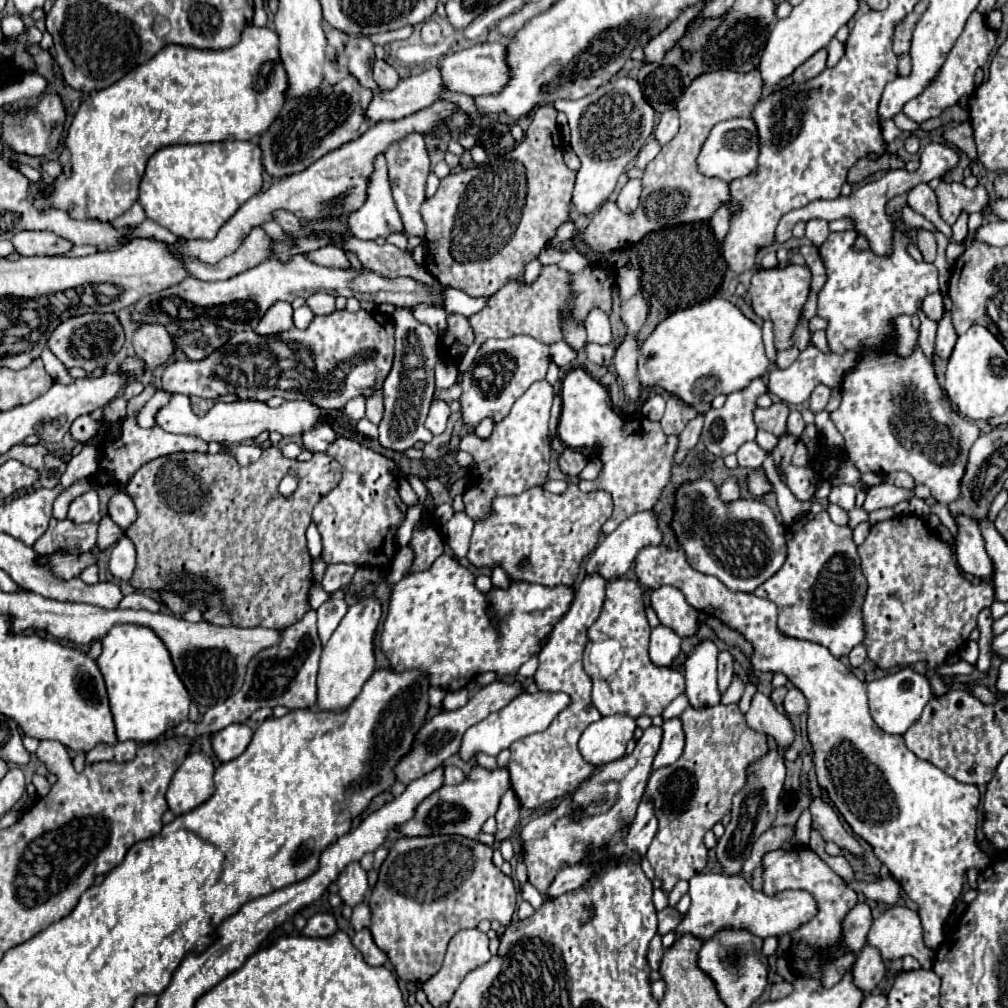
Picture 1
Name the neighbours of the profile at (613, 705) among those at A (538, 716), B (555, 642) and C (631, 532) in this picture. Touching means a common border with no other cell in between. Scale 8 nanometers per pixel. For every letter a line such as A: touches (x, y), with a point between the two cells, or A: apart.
A: apart
B: touches (599, 612)
C: touches (617, 577)

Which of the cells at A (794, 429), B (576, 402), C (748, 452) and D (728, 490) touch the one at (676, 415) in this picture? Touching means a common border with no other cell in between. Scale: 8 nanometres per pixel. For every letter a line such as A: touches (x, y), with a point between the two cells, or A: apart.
A: apart
B: touches (664, 431)
C: apart
D: apart

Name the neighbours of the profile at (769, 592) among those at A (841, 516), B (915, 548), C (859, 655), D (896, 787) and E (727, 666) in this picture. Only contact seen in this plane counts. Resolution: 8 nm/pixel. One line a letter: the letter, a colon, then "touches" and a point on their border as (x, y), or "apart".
A: touches (833, 520)
B: touches (865, 593)
C: touches (851, 649)
D: touches (795, 637)
E: apart

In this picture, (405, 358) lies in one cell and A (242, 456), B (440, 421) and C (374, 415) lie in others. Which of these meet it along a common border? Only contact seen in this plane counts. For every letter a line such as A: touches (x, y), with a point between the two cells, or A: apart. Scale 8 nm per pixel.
A: apart
B: touches (425, 420)
C: touches (383, 406)

